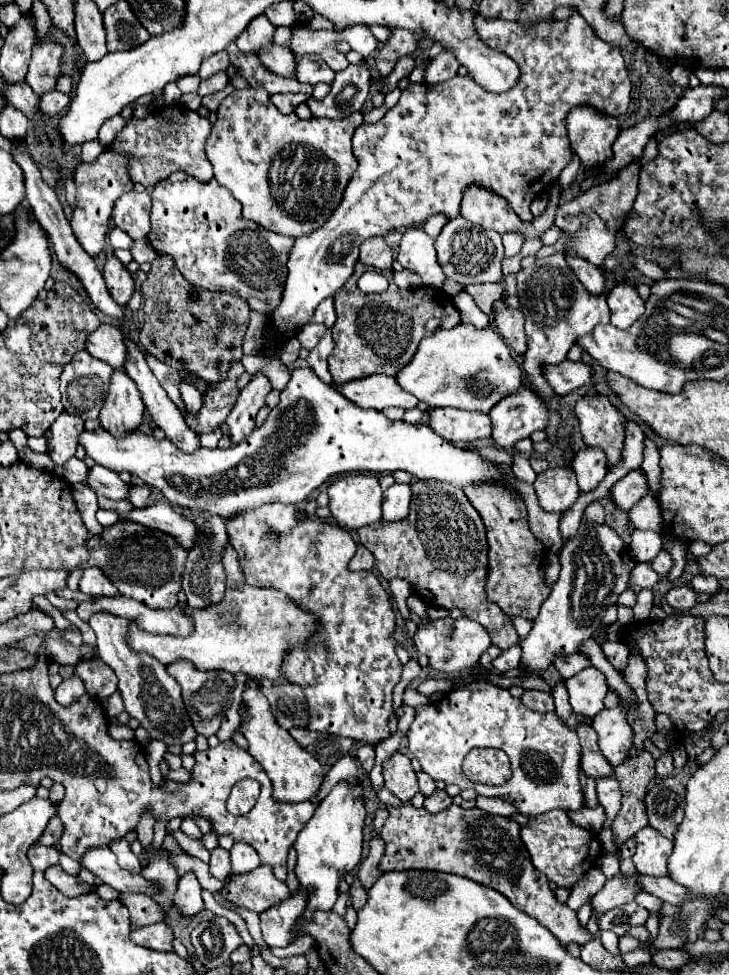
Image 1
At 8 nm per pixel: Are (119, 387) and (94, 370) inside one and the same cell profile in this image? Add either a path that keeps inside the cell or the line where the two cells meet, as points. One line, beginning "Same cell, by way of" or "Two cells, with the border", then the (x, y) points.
Two cells, with the border (99, 418), (103, 406), (103, 401), (105, 401), (106, 394), (109, 392), (110, 378), (114, 370)

